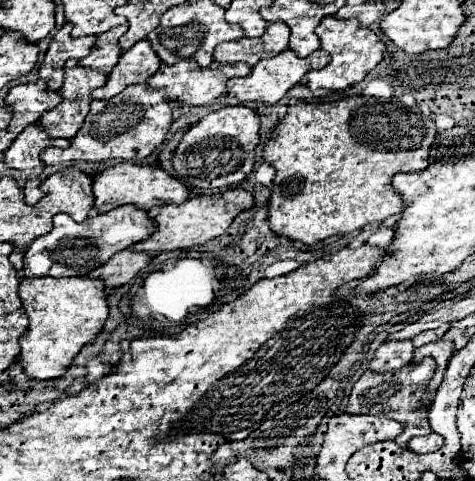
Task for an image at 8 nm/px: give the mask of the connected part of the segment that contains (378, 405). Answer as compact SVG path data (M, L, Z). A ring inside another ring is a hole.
M431 357L423 359L421 363L407 363L401 369L391 369L391 371L385 371L385 373L367 369L363 373L363 377L355 383L353 393L349 397L349 405L347 405L345 411L347 413L355 413L355 415L357 413L369 413L369 415L383 415L383 417L405 415L405 417L397 417L407 427L403 431L403 435L399 435L399 439L395 439L395 443L401 445L401 447L407 447L407 443L409 443L411 437L431 433L431 425L427 421L427 415L421 413L423 409L419 407L419 403L425 397L427 383L431 381L435 369L437 369L437 363Z

